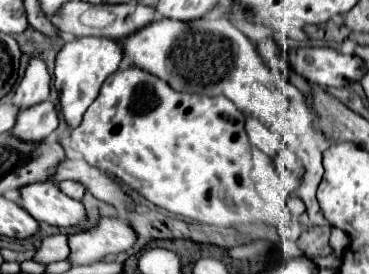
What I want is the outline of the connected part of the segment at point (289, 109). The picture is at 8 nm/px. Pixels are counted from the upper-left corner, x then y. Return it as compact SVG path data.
M166 18L148 24L144 30L120 40L120 44L124 48L124 56L128 56L134 66L166 80L174 90L202 96L226 96L236 104L236 108L240 108L240 112L260 118L268 126L278 124L279 139L302 166L300 184L294 190L294 196L306 204L306 214L312 224L326 226L316 200L316 188L324 174L322 154L332 142L316 130L316 112L312 112L304 94L286 82L278 70L268 68L258 56L256 46L240 30L236 30L230 20L202 18L194 22L176 22Z

